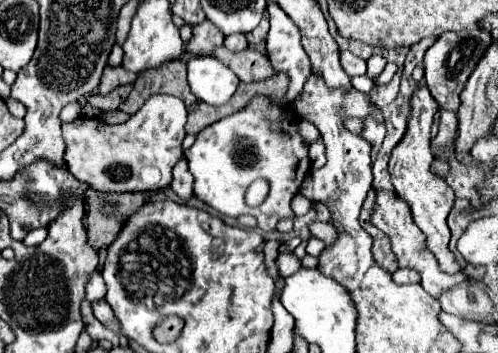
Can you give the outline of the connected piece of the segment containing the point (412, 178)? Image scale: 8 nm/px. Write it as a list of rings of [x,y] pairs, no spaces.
[[[422,85],[412,95],[412,117],[408,123],[408,131],[390,155],[390,175],[392,175],[392,185],[396,193],[402,199],[406,199],[408,205],[412,207],[414,221],[424,231],[428,249],[438,257],[440,269],[454,275],[462,271],[456,257],[448,249],[450,229],[446,225],[446,217],[454,205],[454,191],[446,185],[446,181],[438,181],[438,177],[430,177],[430,161],[434,159],[434,155],[430,153],[430,127],[432,127],[436,111],[438,111],[438,103],[430,95],[430,91]]]

